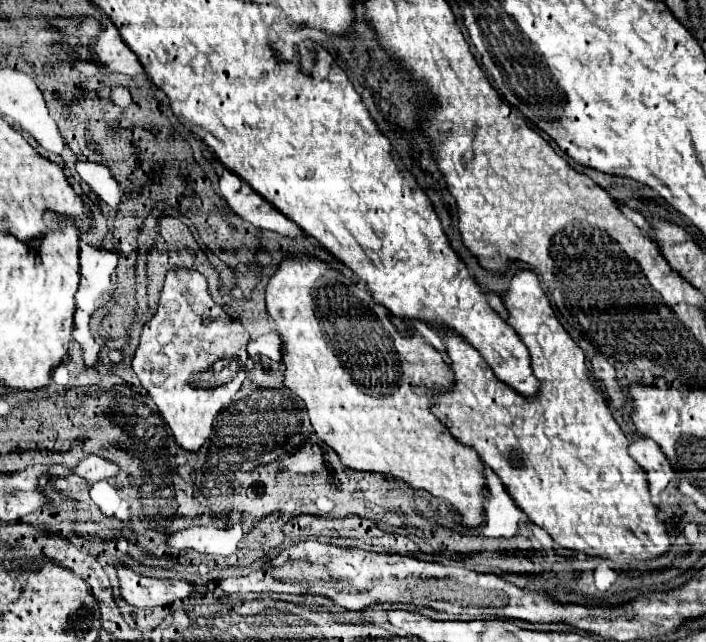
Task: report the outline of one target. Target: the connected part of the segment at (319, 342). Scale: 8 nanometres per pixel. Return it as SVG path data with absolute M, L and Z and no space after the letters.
M288 257L278 263L266 285L266 311L282 337L284 385L306 403L316 435L340 455L346 467L382 475L390 473L412 487L426 489L430 495L444 499L444 503L460 513L464 525L480 525L484 517L482 491L486 487L480 457L474 449L458 445L450 437L450 429L430 413L428 389L450 387L454 383L452 371L418 331L408 329L408 335L402 335L390 311L372 299L358 297L358 291L358 285L346 279L342 271L318 257Z

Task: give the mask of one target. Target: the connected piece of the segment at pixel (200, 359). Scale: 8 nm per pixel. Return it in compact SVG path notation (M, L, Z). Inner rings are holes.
M176 267L176 269L166 271L158 309L142 327L140 343L132 357L132 371L140 379L142 387L150 393L164 421L170 425L178 445L182 445L184 449L198 449L204 445L204 441L212 433L212 423L216 415L240 391L246 379L248 341L250 341L250 335L244 329L244 325L238 319L232 319L220 305L214 303L208 291L208 281L200 271L186 269L186 267Z

